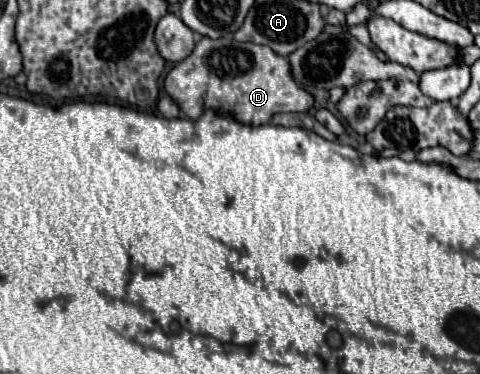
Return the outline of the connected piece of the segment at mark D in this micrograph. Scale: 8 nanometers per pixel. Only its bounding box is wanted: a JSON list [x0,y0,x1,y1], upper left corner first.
[164,38,314,124]

